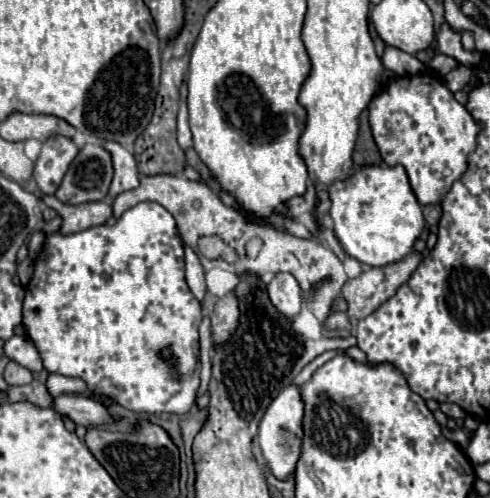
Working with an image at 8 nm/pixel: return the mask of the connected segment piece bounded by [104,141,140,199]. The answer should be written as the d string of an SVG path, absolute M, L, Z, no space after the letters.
M106 141L104 147L112 153L112 161L114 161L114 179L112 179L108 197L116 199L120 193L134 189L140 183L138 181L140 173L136 167L136 159L128 147L116 145L114 141Z

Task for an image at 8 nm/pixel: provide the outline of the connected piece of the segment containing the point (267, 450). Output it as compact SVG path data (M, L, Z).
M290 385L286 389L282 389L278 393L278 397L270 403L266 415L262 417L260 421L260 447L262 447L262 453L264 453L264 459L270 467L270 471L278 477L278 479L284 479L288 475L294 473L294 465L298 461L298 455L300 455L300 441L302 441L302 401L300 401L300 389Z

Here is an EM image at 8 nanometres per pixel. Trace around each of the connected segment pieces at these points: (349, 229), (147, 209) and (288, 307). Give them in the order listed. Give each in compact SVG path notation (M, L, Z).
M388 165L354 167L354 173L348 179L334 181L328 185L328 195L332 201L330 217L334 221L334 233L342 245L342 249L348 255L352 255L354 259L358 259L364 265L382 267L382 265L400 261L402 257L412 253L412 245L424 229L424 217L422 217L422 207L412 193L412 187L408 183L408 175L406 175L402 165L394 165L394 167L388 167Z
M148 201L148 203L140 203L132 209L128 209L114 225L98 225L98 227L90 227L90 229L74 233L74 235L54 233L54 235L46 237L44 249L40 251L40 255L34 261L32 281L26 287L22 329L36 345L46 371L58 373L64 377L80 377L88 383L88 389L92 393L112 397L116 403L120 403L122 407L132 409L132 411L186 415L196 405L196 395L198 395L198 387L200 387L200 363L198 363L200 321L202 321L200 303L190 293L186 279L184 279L184 241L176 229L176 219L160 203Z
M278 273L274 277L274 281L268 285L268 295L270 295L272 305L282 315L286 315L288 319L298 315L300 309L302 309L300 285L298 285L298 281L290 273Z

